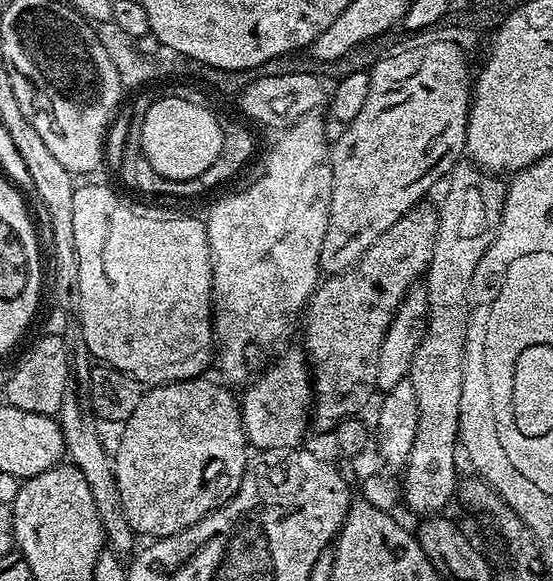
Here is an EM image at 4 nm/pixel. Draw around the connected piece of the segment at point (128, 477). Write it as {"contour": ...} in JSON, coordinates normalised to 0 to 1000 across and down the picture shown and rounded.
{"contour":[[[351,652],[345,656],[307,656],[304,663],[280,663],[264,668],[251,687],[251,701],[244,701],[244,707],[237,707],[237,714],[222,726],[226,738],[219,745],[219,761],[212,766],[212,780],[208,773],[208,792],[204,797],[204,814],[212,821],[212,836],[215,838],[215,859],[222,880],[230,886],[230,900],[241,909],[242,919],[255,917],[262,928],[282,928],[288,924],[307,924],[324,914],[331,914],[338,907],[345,907],[356,897],[367,895],[387,883],[391,876],[423,855],[436,843],[436,826],[443,823],[443,806],[450,802],[454,792],[454,768],[450,750],[443,745],[439,735],[439,721],[436,719],[436,701],[430,685],[421,683],[421,676],[405,661],[391,663],[385,656],[371,656],[373,652]]]}

